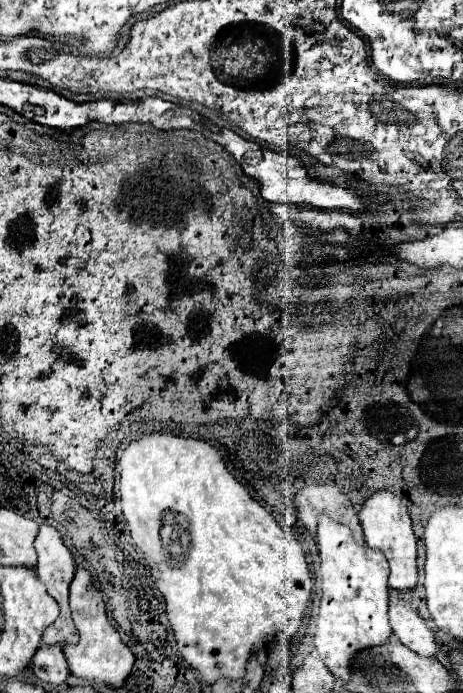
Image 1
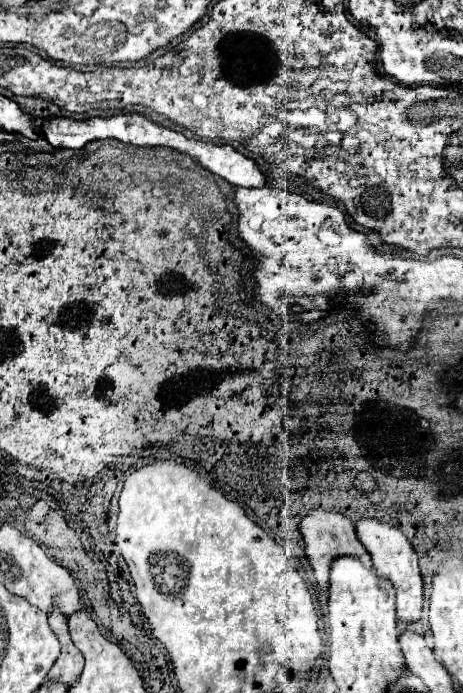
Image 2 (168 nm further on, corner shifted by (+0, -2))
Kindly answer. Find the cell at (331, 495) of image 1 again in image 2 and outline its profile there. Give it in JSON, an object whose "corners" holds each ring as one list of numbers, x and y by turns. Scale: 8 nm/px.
{"corners":[[316,509,312,511,308,517,302,519,300,523,300,531,302,531,302,537,304,537,304,543,306,543,306,557,316,573,316,581,318,581,318,587,326,593,328,591,328,575,330,575,330,565,332,565,332,559,340,557,340,555,352,555,352,557,358,557,364,567,372,569,372,561,370,561,370,555,368,551,364,549,364,545,360,543,360,539,356,537,356,527,350,519,346,519,344,515,340,513,334,513,332,509]]}

